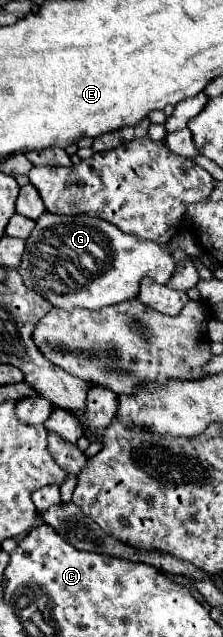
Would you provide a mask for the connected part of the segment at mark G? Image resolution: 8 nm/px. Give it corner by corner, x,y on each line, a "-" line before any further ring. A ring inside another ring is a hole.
45,211
43,217
37,219
33,233
25,241
25,253
19,265
19,275
23,277
23,283
29,289
39,293
53,307
59,307
63,311
73,311
77,307
95,311
107,305
135,299
139,291
139,281
143,277
151,277
155,283
167,283
175,267
177,261
171,257
169,251
165,251
165,247
153,241
139,241
131,235
125,235
115,225
103,219
95,219
89,215
69,217
69,215
55,215

